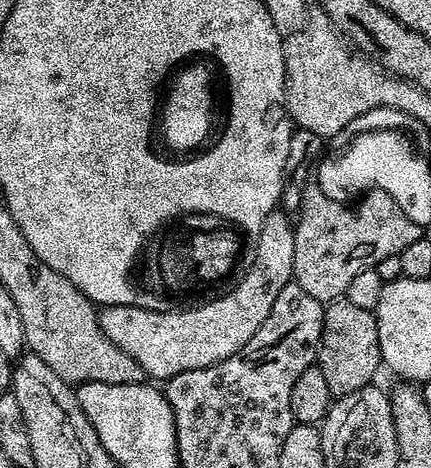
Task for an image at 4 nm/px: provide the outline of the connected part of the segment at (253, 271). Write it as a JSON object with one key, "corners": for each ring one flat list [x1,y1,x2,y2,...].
{"corners":[[276,207,272,213,265,215,265,223,261,223,261,235,257,239,257,255,253,255,253,267,243,274,243,277,225,295,213,299,209,303,199,305,195,309,180,309,178,307,144,307,142,304,105,305,99,309,101,331,109,338,109,343,117,343,129,359,137,359,141,363,144,374,148,378,160,377,166,379,173,375,181,375,181,371,197,371,209,367,213,363,221,363,221,359,229,359,253,335,257,335,257,327,269,319,269,311,273,311,273,302,281,295,281,287,292,284,293,247,295,246,295,230,293,221,282,208]]}

